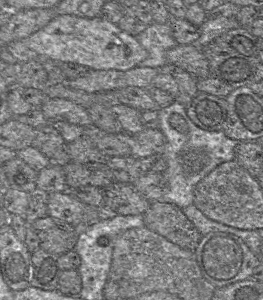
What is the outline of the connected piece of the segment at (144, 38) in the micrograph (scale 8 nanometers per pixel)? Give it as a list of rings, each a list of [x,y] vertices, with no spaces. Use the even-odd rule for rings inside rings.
[[[152,22],[135,37],[148,52],[147,58],[139,64],[140,67],[160,68],[168,64],[167,51],[177,45],[169,22]]]

